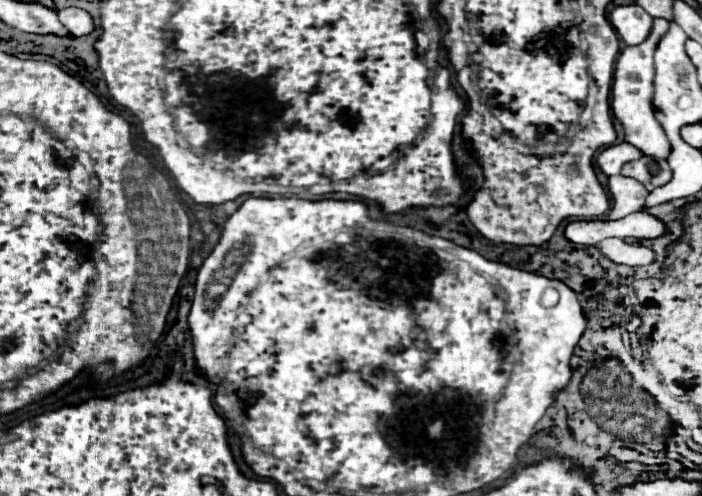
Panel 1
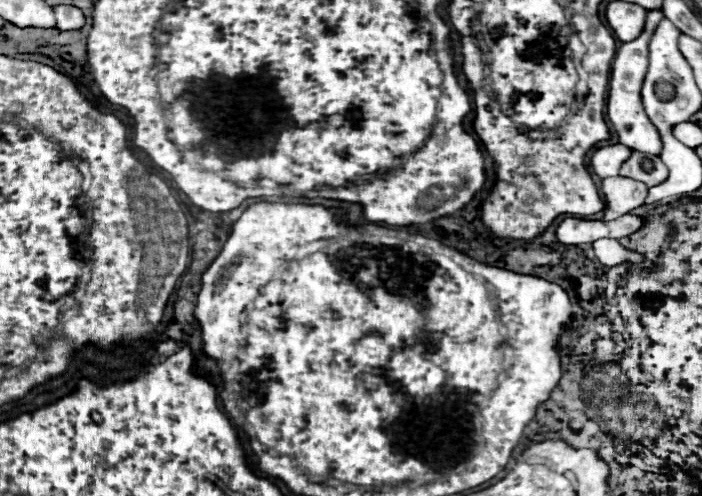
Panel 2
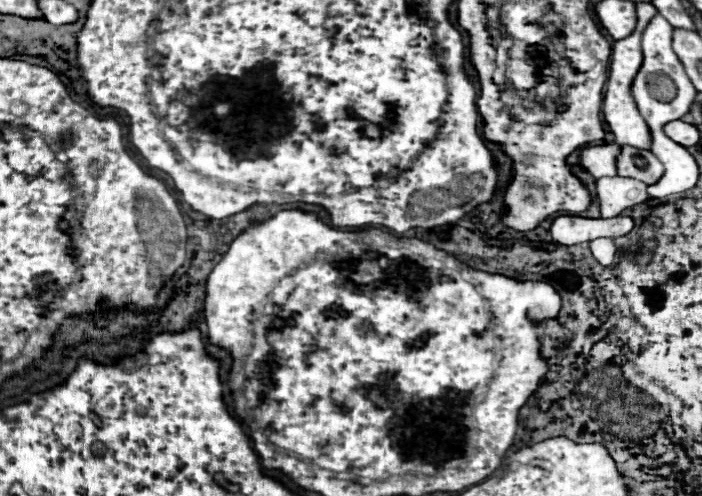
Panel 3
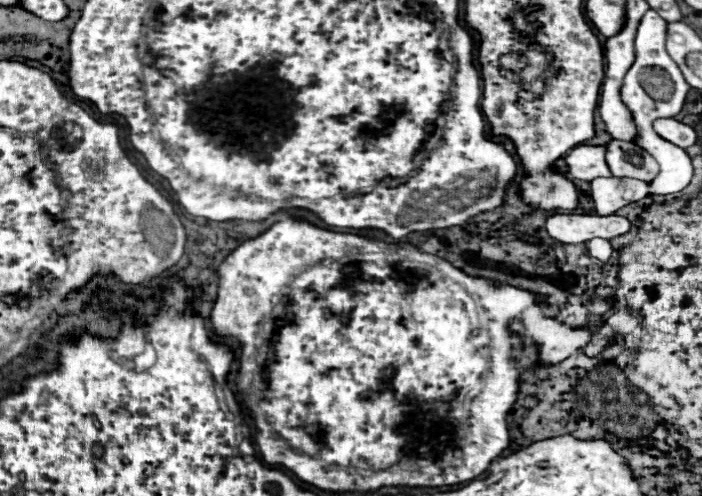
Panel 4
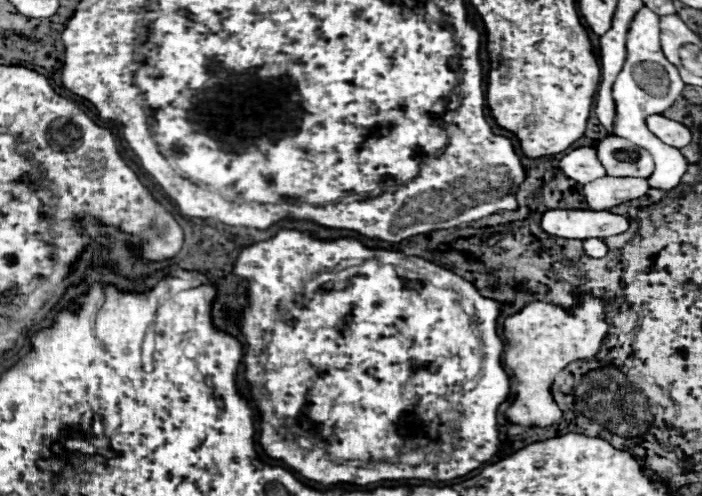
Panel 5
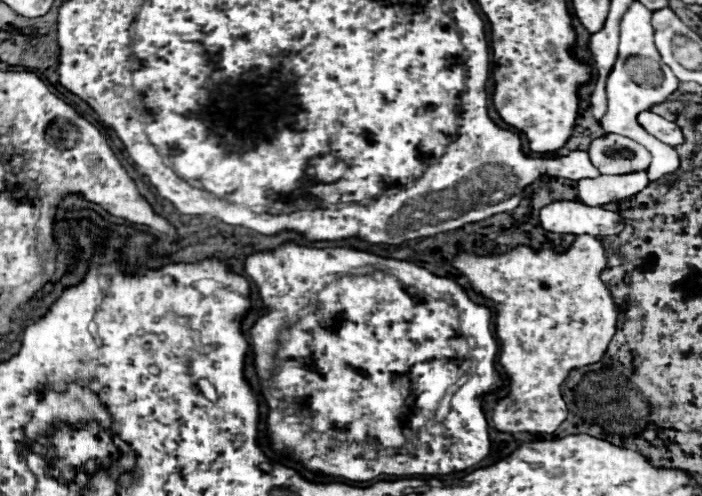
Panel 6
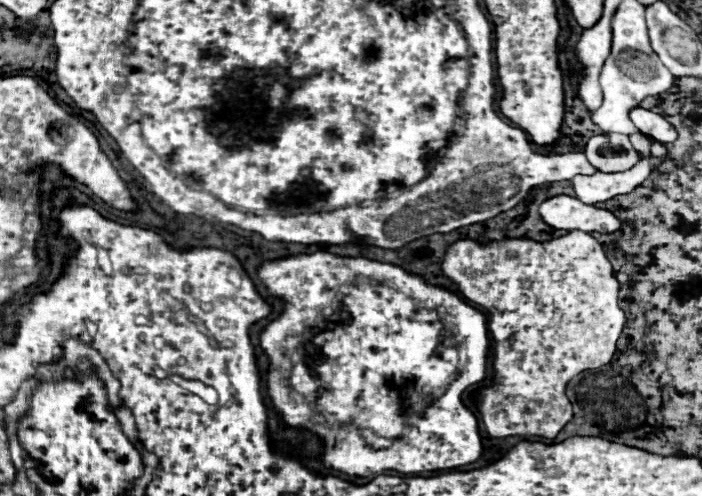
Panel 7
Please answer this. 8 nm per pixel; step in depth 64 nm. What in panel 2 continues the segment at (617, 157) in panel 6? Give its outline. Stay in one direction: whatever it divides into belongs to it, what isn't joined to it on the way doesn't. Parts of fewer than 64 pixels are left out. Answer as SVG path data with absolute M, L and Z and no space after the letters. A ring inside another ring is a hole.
M632 152L632 160L626 160L620 168L620 176L644 182L648 188L662 184L668 178L668 168L658 156L644 156L644 152Z

